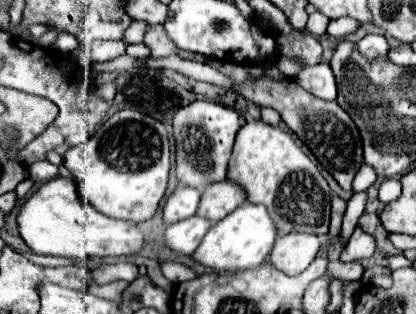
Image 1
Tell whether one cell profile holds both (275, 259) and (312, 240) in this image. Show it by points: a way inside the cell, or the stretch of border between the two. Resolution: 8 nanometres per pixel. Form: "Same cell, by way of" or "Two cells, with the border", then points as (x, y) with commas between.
Same cell, by way of (294, 251)

